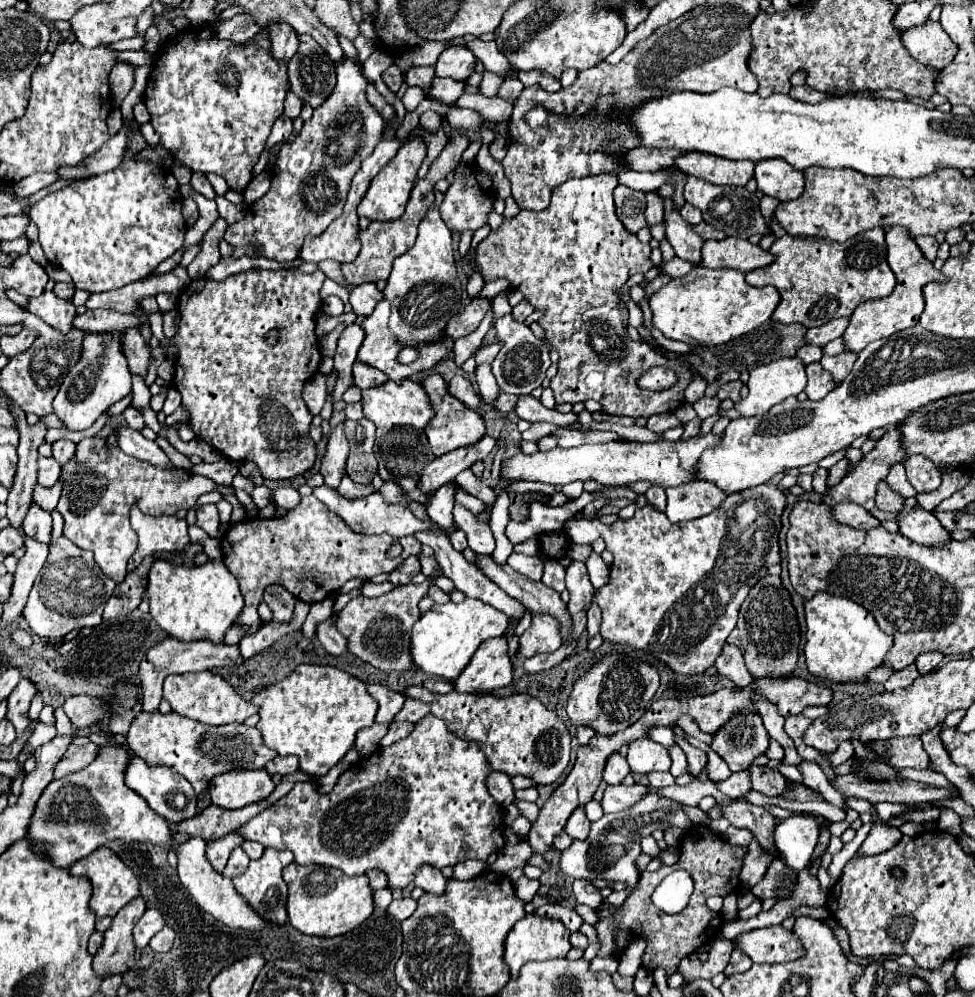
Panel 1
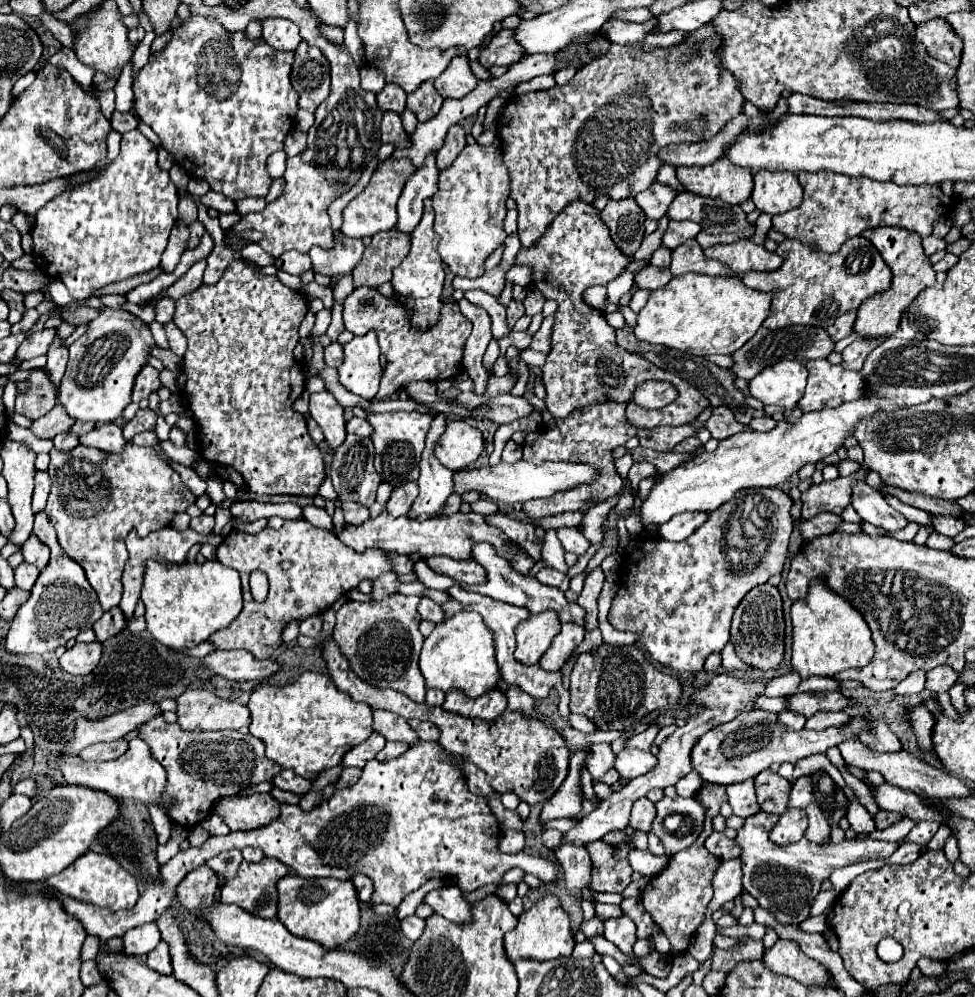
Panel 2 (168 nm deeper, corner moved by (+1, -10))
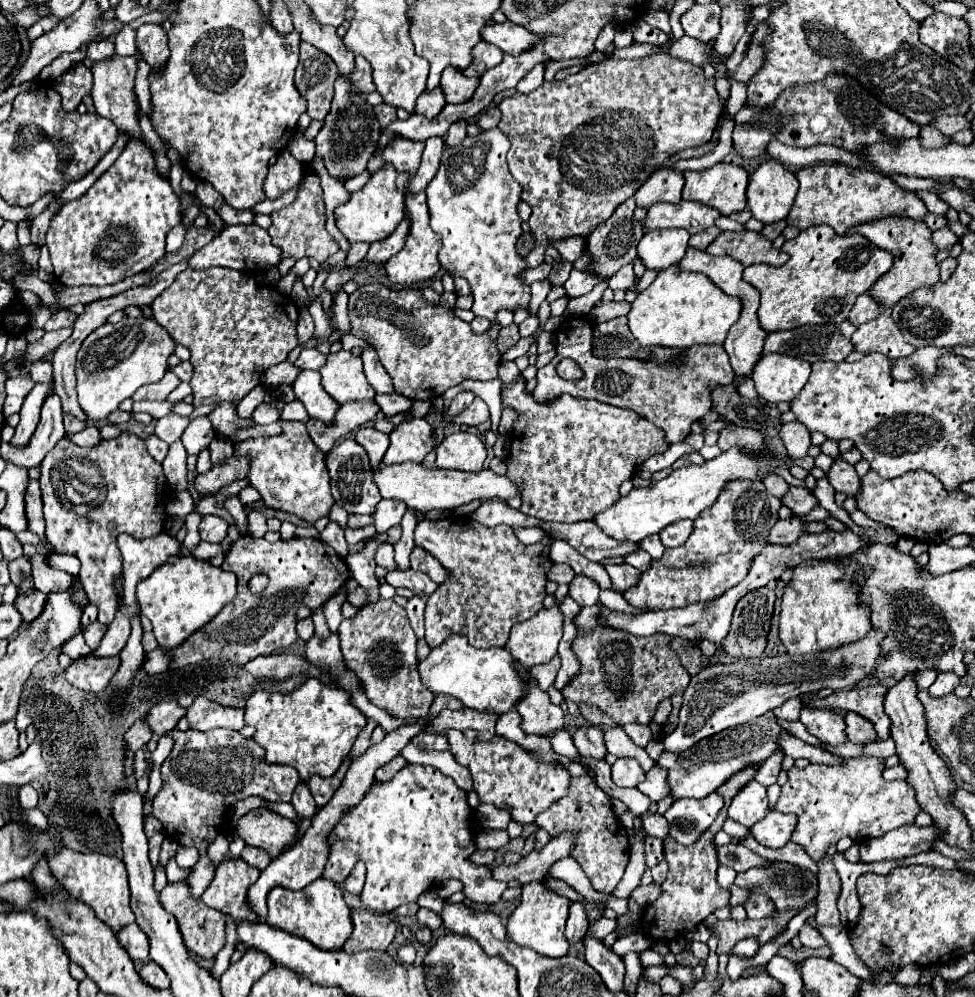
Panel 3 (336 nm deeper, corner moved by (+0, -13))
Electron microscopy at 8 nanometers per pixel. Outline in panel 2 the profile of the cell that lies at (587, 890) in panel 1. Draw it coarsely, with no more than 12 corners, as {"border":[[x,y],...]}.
{"border":[[626,915],[602,919],[604,935],[628,957],[636,943],[634,921]]}

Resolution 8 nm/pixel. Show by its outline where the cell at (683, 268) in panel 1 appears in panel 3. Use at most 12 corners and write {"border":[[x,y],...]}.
{"border":[[633,264],[609,278],[609,288],[629,292],[639,286]]}

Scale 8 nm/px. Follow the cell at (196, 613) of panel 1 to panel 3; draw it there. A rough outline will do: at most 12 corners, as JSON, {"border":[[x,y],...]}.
{"border":[[173,556],[137,584],[161,648],[181,646],[237,594],[237,576]]}

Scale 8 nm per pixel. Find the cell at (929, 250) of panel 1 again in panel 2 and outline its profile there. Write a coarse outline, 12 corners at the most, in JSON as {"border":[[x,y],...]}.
{"border":[[934,235],[922,239],[928,255],[946,249],[946,241]]}

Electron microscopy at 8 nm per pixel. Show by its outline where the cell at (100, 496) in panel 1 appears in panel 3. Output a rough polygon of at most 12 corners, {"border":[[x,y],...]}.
{"border":[[63,438],[41,462],[47,540],[111,624],[121,532],[173,490],[141,438]]}

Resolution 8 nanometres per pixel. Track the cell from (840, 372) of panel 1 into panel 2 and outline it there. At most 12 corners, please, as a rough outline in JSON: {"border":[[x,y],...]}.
{"border":[[856,337],[842,351],[842,367],[860,371],[886,337]]}

